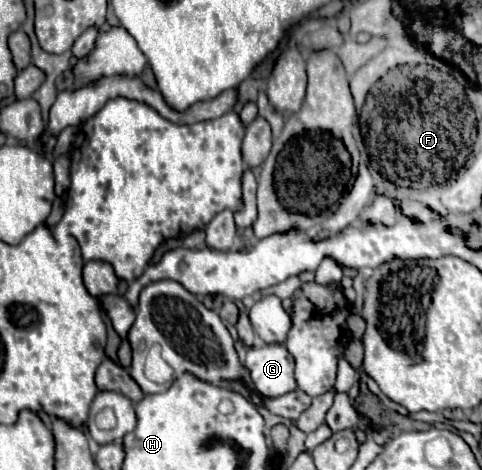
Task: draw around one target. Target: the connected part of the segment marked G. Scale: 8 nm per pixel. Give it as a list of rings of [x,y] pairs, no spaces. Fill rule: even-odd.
[[[284,344],[246,348],[246,368],[254,388],[264,398],[278,398],[296,390],[294,358]]]

